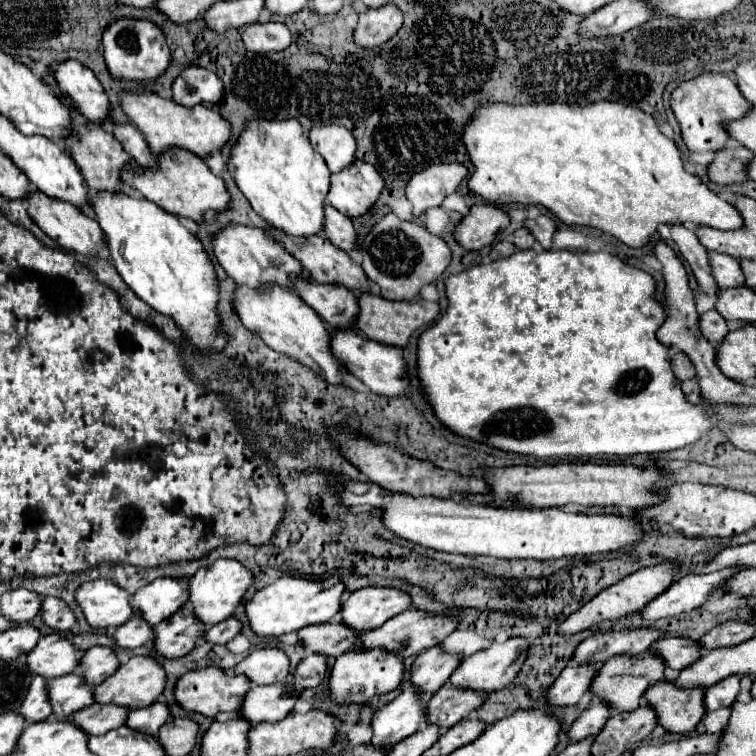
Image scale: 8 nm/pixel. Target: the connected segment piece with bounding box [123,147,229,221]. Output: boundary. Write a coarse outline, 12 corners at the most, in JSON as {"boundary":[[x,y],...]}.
{"boundary":[[179,147],[123,183],[167,213],[201,221],[229,203],[223,179]]}

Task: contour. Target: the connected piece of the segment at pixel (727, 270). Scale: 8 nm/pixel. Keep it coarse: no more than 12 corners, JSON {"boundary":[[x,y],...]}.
{"boundary":[[709,253],[711,275],[719,287],[745,285],[735,257]]}

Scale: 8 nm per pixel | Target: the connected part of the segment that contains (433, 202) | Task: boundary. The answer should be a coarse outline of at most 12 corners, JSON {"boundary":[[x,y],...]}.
{"boundary":[[429,165],[407,181],[413,215],[457,191],[467,167]]}

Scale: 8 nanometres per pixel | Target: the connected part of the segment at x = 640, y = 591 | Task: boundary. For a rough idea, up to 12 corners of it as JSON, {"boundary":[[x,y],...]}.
{"boundary":[[677,563],[639,569],[567,617],[573,635],[643,609],[661,595]]}

